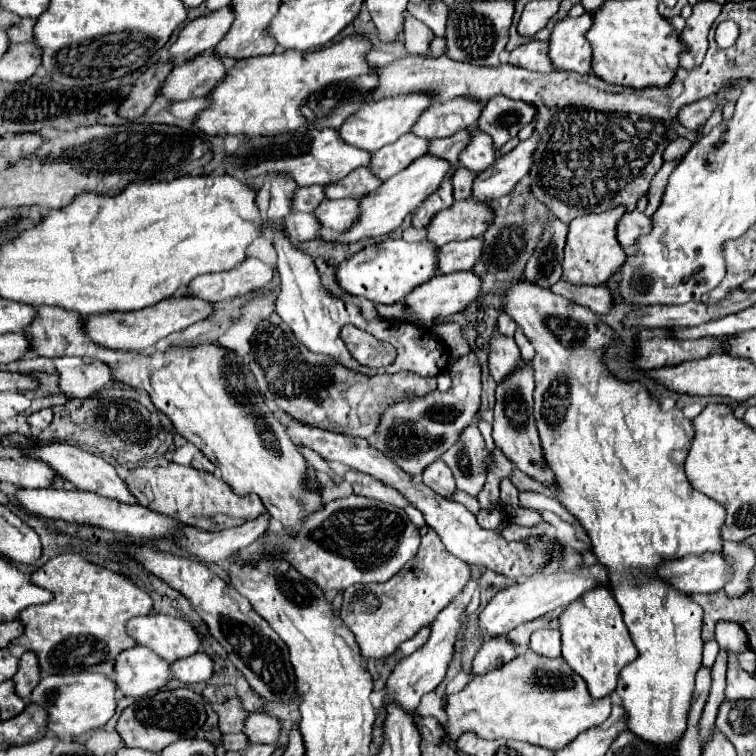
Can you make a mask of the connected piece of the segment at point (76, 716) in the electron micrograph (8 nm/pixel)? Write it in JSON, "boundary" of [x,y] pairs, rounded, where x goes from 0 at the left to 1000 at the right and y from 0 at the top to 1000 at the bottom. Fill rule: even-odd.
{"boundary":[[[74,892],[58,894],[45,910],[40,929],[56,934],[63,942],[63,966],[77,976],[98,976],[116,966],[135,963],[153,942],[153,905],[135,892]]]}

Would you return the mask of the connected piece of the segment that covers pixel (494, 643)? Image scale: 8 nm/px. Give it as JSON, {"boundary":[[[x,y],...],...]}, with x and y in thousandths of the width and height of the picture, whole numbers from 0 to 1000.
{"boundary":[[[669,844],[643,847],[624,876],[624,892],[638,894],[653,884],[664,884],[664,878],[675,876],[677,870],[680,870],[680,854]]]}

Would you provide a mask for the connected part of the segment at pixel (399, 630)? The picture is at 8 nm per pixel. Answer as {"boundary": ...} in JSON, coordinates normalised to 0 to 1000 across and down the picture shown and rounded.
{"boundary":[[[574,701],[558,709],[558,720],[548,741],[542,741],[521,765],[508,772],[468,772],[455,783],[455,796],[450,817],[463,828],[471,849],[484,870],[511,870],[534,847],[545,844],[556,831],[566,828],[590,799],[595,799],[603,786],[622,767],[622,754],[616,743],[595,735],[585,714],[579,714]]]}

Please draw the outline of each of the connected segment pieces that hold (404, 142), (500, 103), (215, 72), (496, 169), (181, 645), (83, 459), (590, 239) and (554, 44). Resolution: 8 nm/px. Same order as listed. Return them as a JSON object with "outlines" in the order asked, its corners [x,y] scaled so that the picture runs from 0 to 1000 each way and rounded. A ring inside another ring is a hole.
{"outlines":[[[[540,175],[537,180],[529,180],[521,190],[513,190],[495,201],[487,222],[495,228],[495,233],[500,233],[508,241],[516,233],[526,230],[529,225],[540,222],[540,217],[548,214],[550,209],[561,206],[563,196],[566,188],[561,183],[553,183],[545,175]]],[[[656,127],[648,135],[643,135],[632,156],[632,169],[653,185],[653,196],[659,198],[675,183],[680,183],[690,167],[704,161],[706,151],[709,151],[706,140],[696,135],[683,135],[667,127]]],[[[280,69],[275,74],[262,74],[241,87],[230,87],[212,116],[212,127],[225,135],[275,127],[288,106],[296,103],[296,98],[299,90],[288,74]]],[[[706,175],[696,188],[688,188],[677,201],[659,206],[659,212],[643,225],[635,228],[627,238],[624,262],[632,267],[648,267],[669,259],[685,238],[690,238],[701,225],[701,204],[712,190],[712,177]]],[[[193,812],[169,823],[169,839],[188,854],[196,854],[220,876],[249,870],[267,854],[262,833],[243,817],[222,812]]],[[[87,585],[45,590],[45,593],[29,595],[29,598],[40,606],[61,611],[66,619],[71,619],[71,624],[77,630],[93,635],[106,648],[116,648],[116,651],[124,651],[124,653],[132,653],[132,656],[140,656],[140,659],[151,659],[151,661],[164,664],[164,667],[177,667],[177,656],[169,651],[167,638],[153,627],[151,616],[143,608],[132,606],[132,603],[124,603],[124,601],[119,601],[114,595],[106,595],[106,593],[101,593],[95,587],[87,587]]],[[[810,275],[796,283],[775,283],[754,296],[749,328],[746,328],[746,347],[743,347],[743,370],[754,376],[775,376],[775,378],[794,378],[799,376],[828,344],[828,333],[815,317],[815,294],[825,283],[825,275]]],[[[770,19],[767,24],[749,21],[746,26],[735,29],[728,45],[728,63],[725,74],[733,93],[751,93],[765,98],[780,95],[783,82],[783,63],[772,50],[775,37],[780,37],[783,24],[780,19]]]]}

